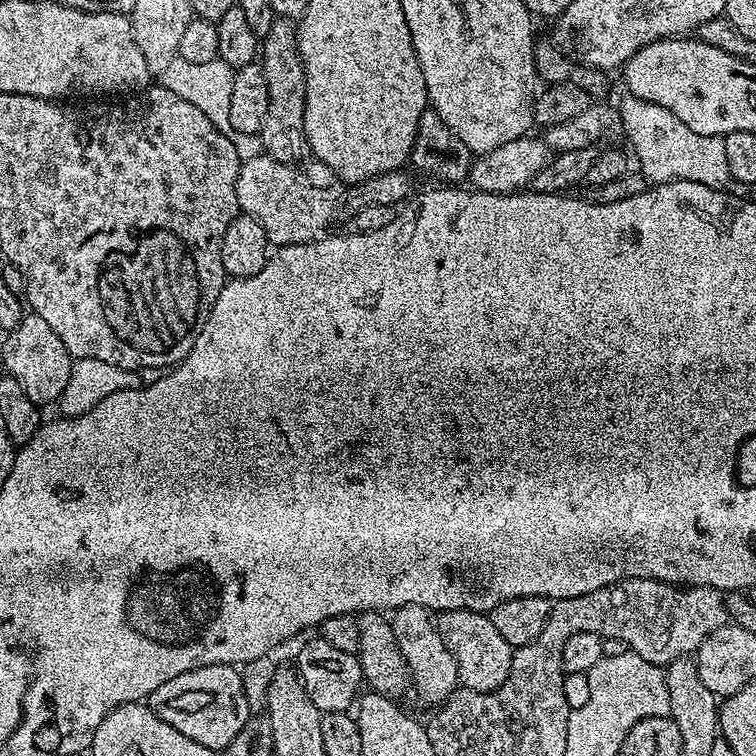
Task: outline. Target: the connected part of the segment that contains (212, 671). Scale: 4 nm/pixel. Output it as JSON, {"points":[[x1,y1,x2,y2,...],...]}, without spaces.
{"points":[[231,664,202,666,198,670,178,674,178,678,170,678,170,682,154,690,150,707,162,722,170,722,178,734,186,734,186,738,194,738,198,746,206,746,217,753,234,742,238,730,246,726,250,715,240,672]]}

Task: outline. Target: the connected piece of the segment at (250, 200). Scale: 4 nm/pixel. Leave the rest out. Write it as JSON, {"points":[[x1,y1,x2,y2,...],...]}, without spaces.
{"points":[[263,154,249,160,247,157,241,163,236,189,240,212,260,223,272,246,304,244,317,239,327,229,324,227,331,222,336,208,338,212,346,191,330,166,319,162,309,163,307,167,283,164]]}

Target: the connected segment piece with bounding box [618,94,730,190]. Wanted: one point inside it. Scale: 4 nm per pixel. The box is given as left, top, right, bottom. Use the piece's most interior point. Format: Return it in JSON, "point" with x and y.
{"point":[666,149]}

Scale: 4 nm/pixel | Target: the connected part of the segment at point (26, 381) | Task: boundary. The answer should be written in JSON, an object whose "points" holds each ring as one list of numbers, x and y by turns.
{"points":[[26,314,22,322,10,333,7,333,4,344,4,369,7,375,12,376,26,390,26,398,37,406,44,404,55,405,59,401,62,390,66,390,66,382,70,382,70,370,74,358,66,350,62,338,46,326,42,317,35,314]]}

